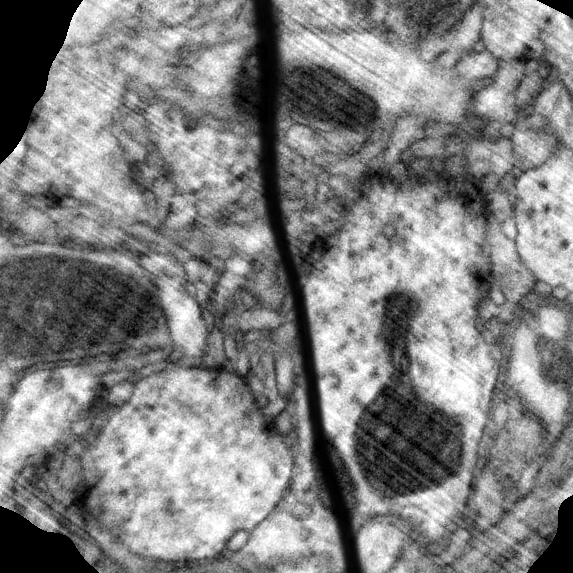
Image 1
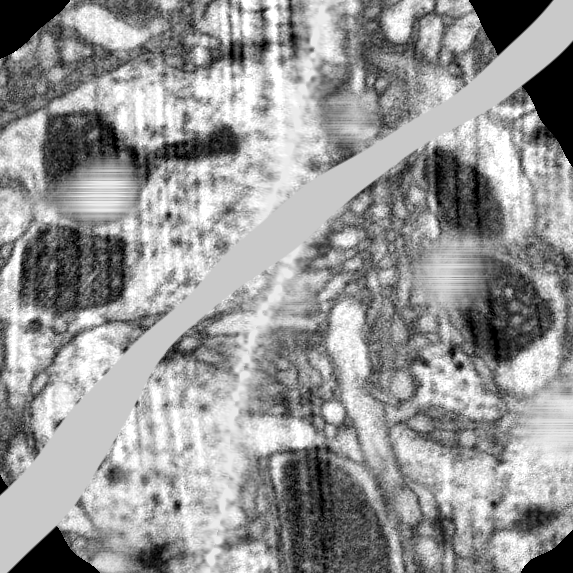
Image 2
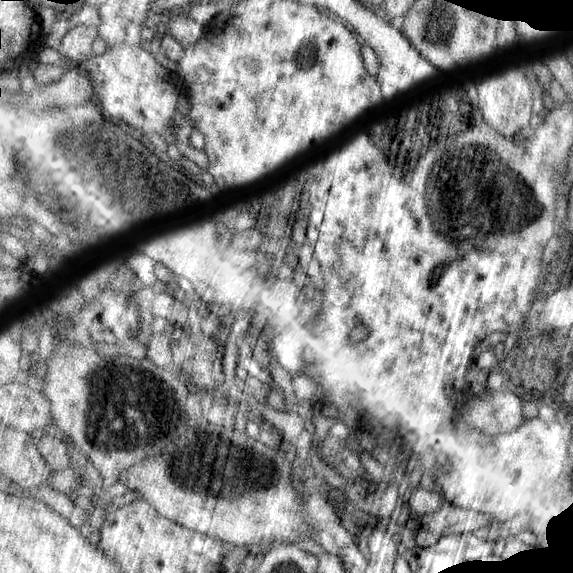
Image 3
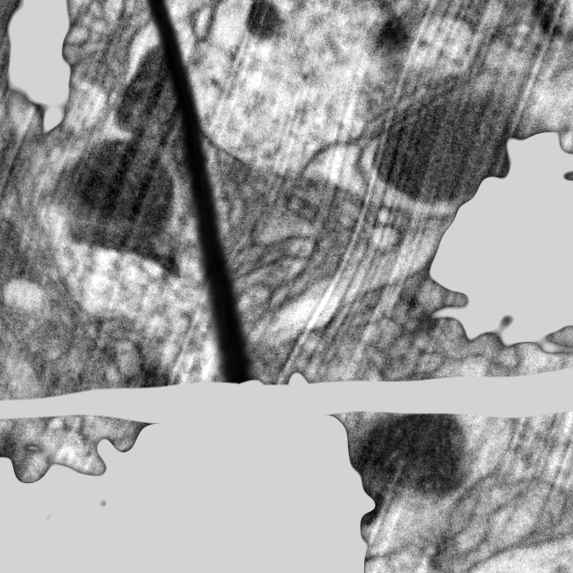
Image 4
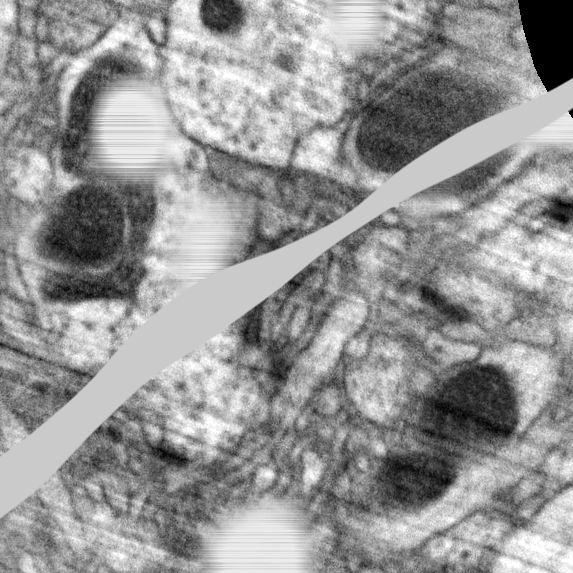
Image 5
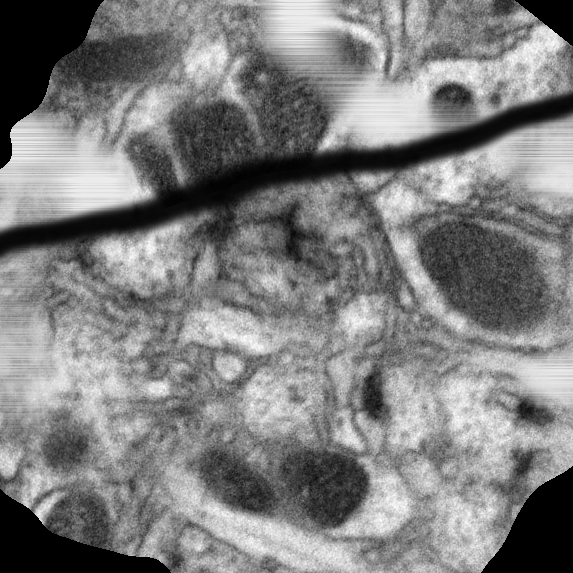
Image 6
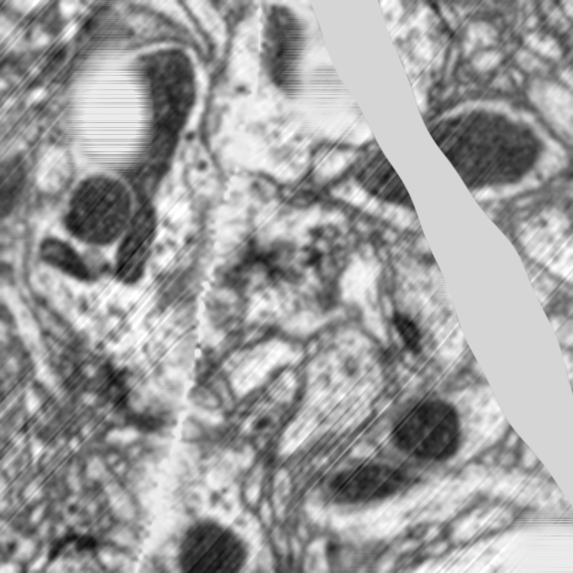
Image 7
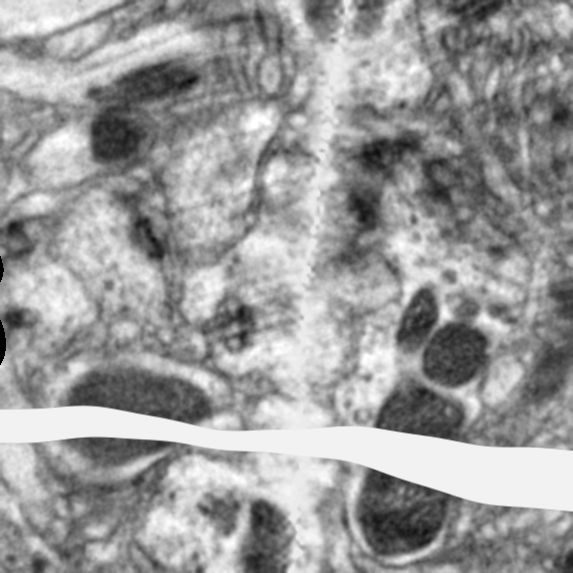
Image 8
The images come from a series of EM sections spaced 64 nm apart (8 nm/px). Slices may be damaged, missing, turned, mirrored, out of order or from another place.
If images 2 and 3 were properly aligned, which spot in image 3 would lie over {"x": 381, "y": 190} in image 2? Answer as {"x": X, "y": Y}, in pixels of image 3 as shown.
{"x": 295, "y": 412}

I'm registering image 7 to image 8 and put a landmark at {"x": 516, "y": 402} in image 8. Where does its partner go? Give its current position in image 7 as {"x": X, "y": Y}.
{"x": 39, "y": 153}

